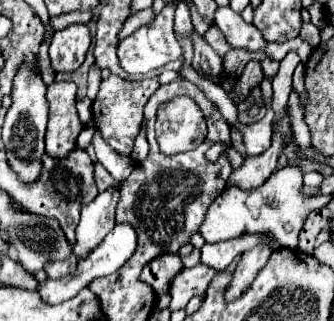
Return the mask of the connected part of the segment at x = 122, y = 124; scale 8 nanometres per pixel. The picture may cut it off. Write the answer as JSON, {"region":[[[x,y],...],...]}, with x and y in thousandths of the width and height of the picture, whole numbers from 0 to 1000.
{"region":[[[329,234],[323,246],[311,246],[299,259],[299,283],[293,302],[275,321],[275,358],[281,377],[293,389],[293,402],[305,408],[311,439],[353,470],[359,483],[389,483],[395,458],[401,458],[401,433],[419,414],[419,389],[425,389],[425,346],[437,315],[449,308],[449,296],[479,271],[473,246],[419,246],[419,252],[377,252],[365,240]]]}

